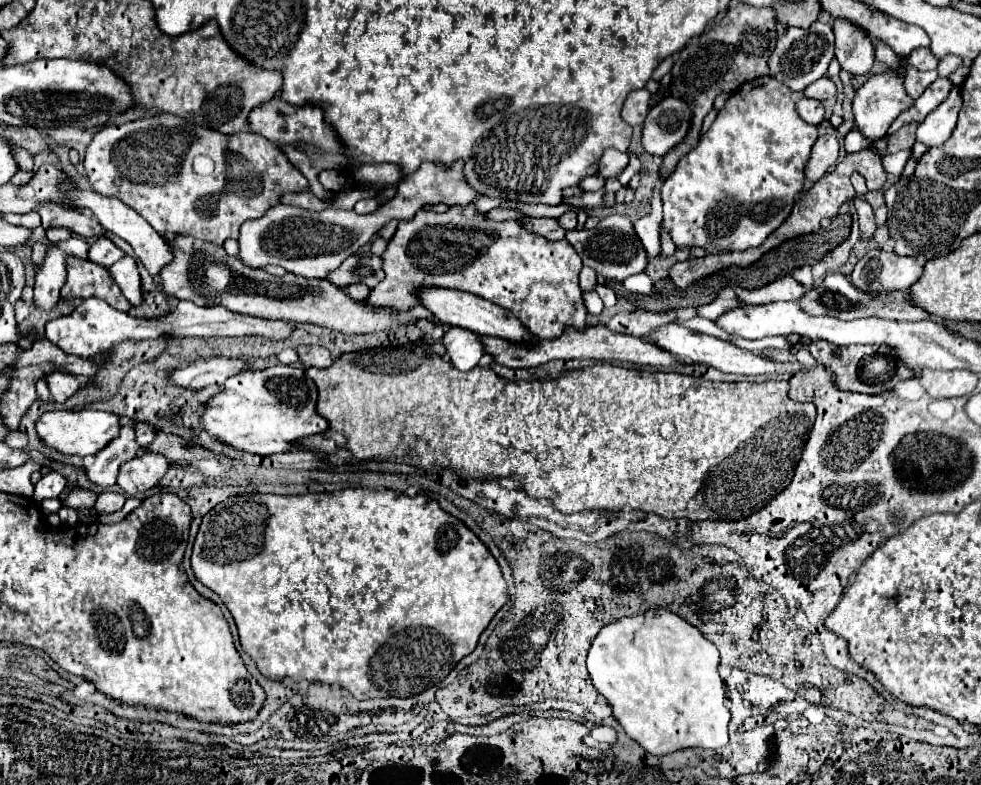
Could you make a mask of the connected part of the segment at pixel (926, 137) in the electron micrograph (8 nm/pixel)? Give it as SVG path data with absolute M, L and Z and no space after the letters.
M953 88L947 100L941 102L933 112L929 112L927 118L919 124L917 140L929 148L947 142L957 124L959 110L961 110L961 92L959 88Z

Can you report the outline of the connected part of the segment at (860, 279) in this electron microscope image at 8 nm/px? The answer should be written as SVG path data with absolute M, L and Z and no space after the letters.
M871 250L851 272L851 284L867 294L907 290L919 276L923 266L915 258L901 258L893 252Z

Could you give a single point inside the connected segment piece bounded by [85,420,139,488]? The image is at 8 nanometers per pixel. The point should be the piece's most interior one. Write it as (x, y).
(103, 472)

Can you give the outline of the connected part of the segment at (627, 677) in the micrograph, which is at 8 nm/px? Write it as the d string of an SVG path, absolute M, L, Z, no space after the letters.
M665 608L607 624L593 640L587 656L591 684L607 698L615 720L629 738L649 754L657 756L685 748L723 748L727 744L727 724L731 714L725 706L725 684L717 666L719 650L715 644L705 640L697 628Z

